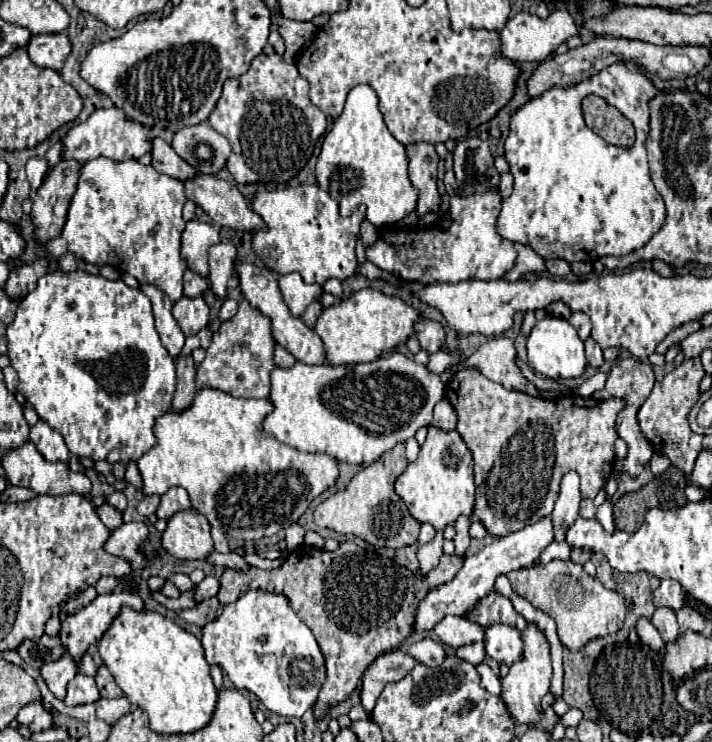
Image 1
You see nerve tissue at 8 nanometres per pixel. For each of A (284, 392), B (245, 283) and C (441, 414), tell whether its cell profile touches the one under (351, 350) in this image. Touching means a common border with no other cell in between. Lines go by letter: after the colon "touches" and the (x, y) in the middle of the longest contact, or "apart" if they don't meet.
A: touches (359, 362)
B: touches (322, 344)
C: apart

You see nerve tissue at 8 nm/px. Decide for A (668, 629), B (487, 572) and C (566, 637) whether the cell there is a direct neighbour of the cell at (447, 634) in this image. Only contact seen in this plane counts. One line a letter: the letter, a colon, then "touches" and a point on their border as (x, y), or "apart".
A: apart
B: touches (444, 617)
C: apart

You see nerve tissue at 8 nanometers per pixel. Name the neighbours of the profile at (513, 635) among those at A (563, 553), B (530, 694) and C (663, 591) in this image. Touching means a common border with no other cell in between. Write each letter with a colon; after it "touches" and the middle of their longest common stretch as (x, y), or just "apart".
A: apart
B: touches (521, 650)
C: apart

